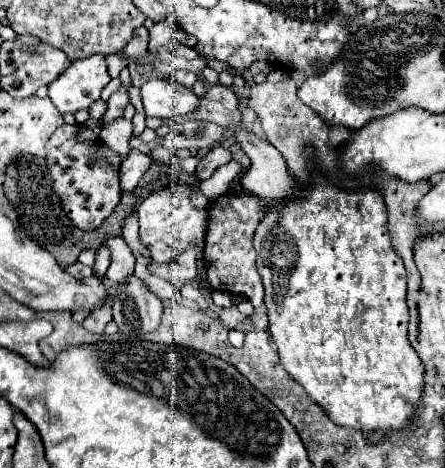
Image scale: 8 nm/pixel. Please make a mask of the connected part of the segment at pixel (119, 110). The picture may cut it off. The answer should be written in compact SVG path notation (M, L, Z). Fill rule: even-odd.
M121 85L111 97L109 97L109 109L107 109L107 113L103 115L103 125L105 123L109 123L109 121L113 121L113 119L117 119L117 117L121 117L123 115L123 111L125 111L125 105L129 103L129 95L127 95L127 87L125 85Z

